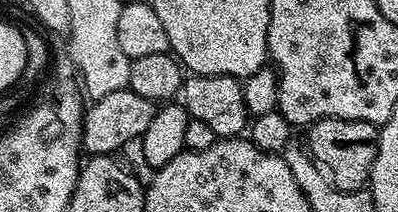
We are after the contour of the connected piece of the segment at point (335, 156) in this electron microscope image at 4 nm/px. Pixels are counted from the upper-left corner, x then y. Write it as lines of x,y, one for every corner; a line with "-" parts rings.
325,117
309,126
304,145
314,162
322,166
327,177
340,191
356,191
366,189
372,163
376,163
378,150
379,126
371,121
353,121
352,119
336,119

